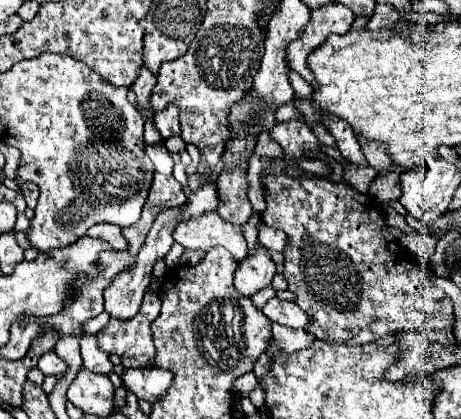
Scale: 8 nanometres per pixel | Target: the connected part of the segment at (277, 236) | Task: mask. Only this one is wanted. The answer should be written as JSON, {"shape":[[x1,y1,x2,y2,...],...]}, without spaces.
{"shape":[[261,224,259,226,259,242,269,250,283,252,285,246,287,246,287,236,277,228,269,228,269,226]]}

